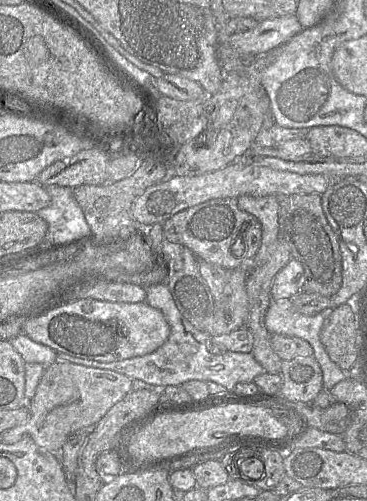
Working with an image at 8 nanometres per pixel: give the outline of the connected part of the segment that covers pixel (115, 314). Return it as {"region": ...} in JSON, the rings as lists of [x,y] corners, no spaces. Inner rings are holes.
{"region":[[[87,298],[74,300],[46,315],[27,318],[22,332],[57,353],[98,362],[114,362],[154,352],[168,339],[170,326],[162,312],[145,301],[116,303]]]}

